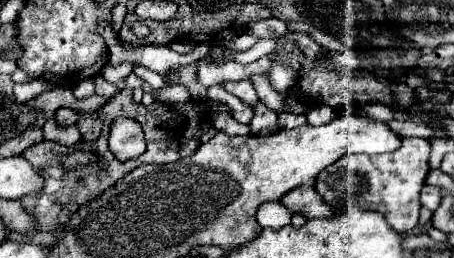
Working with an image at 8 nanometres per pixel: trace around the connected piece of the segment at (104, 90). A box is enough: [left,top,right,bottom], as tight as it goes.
[94,75,118,101]

